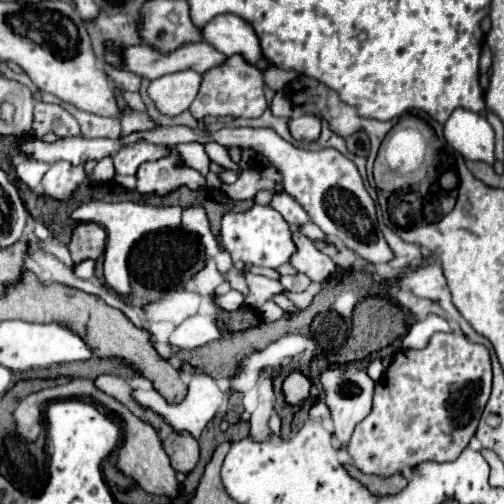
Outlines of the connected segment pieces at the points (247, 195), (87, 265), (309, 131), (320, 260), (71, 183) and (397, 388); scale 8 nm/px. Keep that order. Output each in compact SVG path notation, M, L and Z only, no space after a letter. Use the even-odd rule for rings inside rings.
M272 166L261 170L246 169L235 183L223 183L221 190L235 201L253 199L259 190L267 190L271 194L277 194L283 190L283 180L276 171Z
M81 260L81 262L73 264L73 272L79 278L91 278L93 276L93 268L95 268L95 262L93 260Z
M311 114L297 116L297 118L289 120L289 132L295 140L315 142L319 138L319 132L321 132L321 122L317 116L311 116Z
M293 232L293 244L295 244L297 250L291 256L289 264L297 272L303 272L309 280L323 282L337 270L333 260L329 256L325 256L323 252L319 252L307 236L303 236L299 232Z
M57 162L53 164L43 180L43 194L55 200L69 200L71 194L85 182L85 170L83 166L71 166L65 162Z
M437 332L437 334L431 336L431 340L427 342L425 348L419 348L419 350L417 350L417 348L405 348L405 350L399 350L399 352L393 356L393 360L391 360L391 364L389 364L385 376L383 376L383 378L377 382L377 386L375 386L375 396L373 396L373 410L371 410L371 414L369 414L365 420L361 420L361 422L357 424L357 428L355 428L351 440L347 442L345 448L347 448L349 456L351 456L353 464L355 464L363 474L375 474L375 476L381 476L381 478L391 478L393 474L401 474L403 468L415 468L415 466L419 466L421 462L429 462L429 460L431 460L431 462L451 462L451 460L457 460L457 456L467 448L469 440L471 440L471 438L475 436L475 432L477 432L477 424L479 424L479 418L481 418L481 414L483 414L483 408L485 408L485 404L487 404L487 400L489 400L489 394L491 394L491 354L489 354L489 350L487 350L483 344L475 344L475 342L467 340L465 334Z

